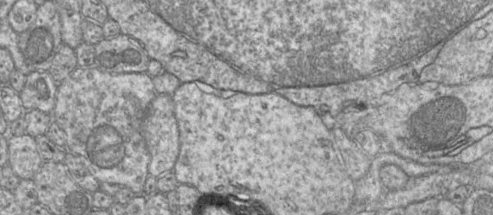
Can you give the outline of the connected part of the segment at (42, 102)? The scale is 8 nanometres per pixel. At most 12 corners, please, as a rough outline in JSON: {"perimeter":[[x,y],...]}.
{"perimeter":[[29,73],[19,93],[24,110],[52,114],[58,83]]}

